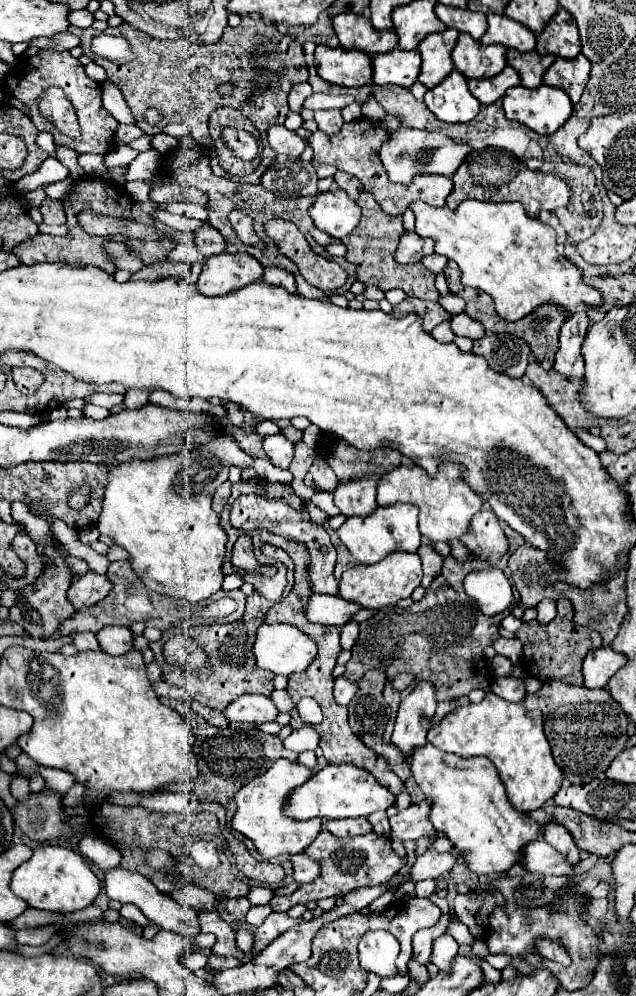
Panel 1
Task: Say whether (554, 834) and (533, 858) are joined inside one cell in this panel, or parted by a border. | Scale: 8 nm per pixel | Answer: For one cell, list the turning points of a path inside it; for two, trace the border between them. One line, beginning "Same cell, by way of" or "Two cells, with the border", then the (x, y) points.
Two cells, with the border (542, 837), (544, 841), (555, 847), (562, 855), (565, 855), (568, 861), (575, 866)

